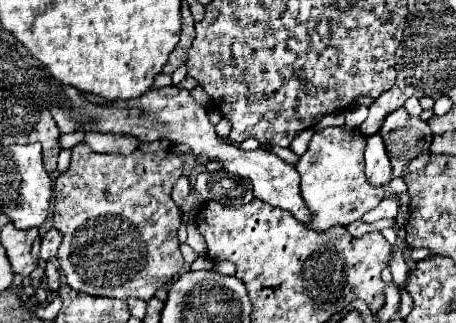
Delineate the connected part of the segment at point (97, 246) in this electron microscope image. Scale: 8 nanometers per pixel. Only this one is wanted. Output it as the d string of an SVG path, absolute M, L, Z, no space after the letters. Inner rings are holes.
M84 142L76 144L72 148L72 160L66 172L62 172L56 178L54 184L54 212L52 212L52 220L54 220L54 228L62 232L62 244L58 248L58 262L60 262L60 270L66 276L66 282L70 288L84 292L84 294L92 294L92 296L106 296L106 298L140 298L140 300L150 300L154 296L154 292L164 286L174 274L178 274L184 266L184 258L180 254L180 244L176 238L176 230L180 228L180 210L176 208L176 204L170 198L170 190L174 186L174 182L182 176L182 160L178 158L176 152L172 150L164 150L164 152L154 152L154 154L146 154L142 150L134 150L132 154L96 154L92 152Z

